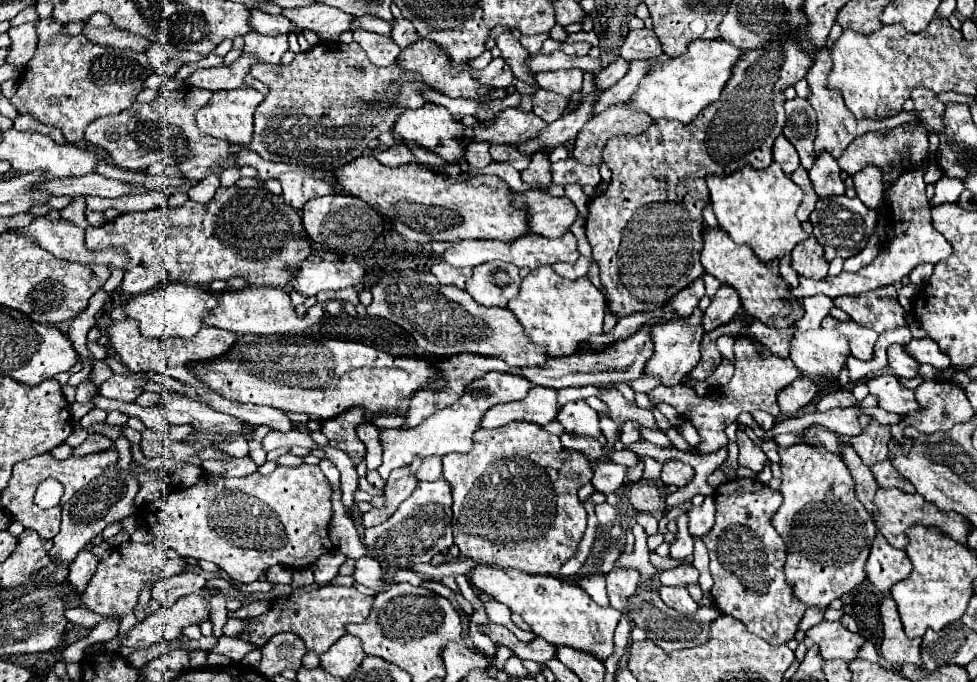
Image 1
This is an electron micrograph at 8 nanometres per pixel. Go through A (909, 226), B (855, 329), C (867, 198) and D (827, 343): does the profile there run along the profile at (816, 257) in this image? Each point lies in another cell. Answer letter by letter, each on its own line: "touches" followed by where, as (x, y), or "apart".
A: touches (812, 278)
B: apart
C: apart
D: apart

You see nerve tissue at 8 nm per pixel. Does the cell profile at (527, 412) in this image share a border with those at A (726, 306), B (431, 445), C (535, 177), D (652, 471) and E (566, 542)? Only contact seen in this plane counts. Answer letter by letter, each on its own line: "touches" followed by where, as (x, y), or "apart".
A: apart
B: touches (503, 403)
C: apart
D: apart
E: touches (510, 422)

